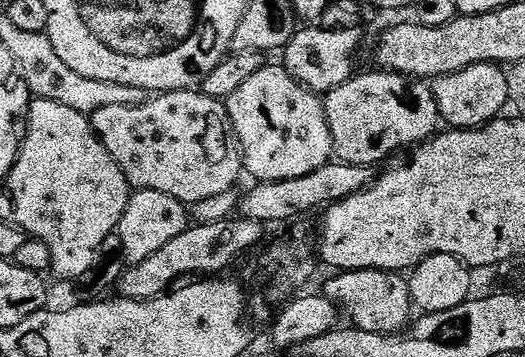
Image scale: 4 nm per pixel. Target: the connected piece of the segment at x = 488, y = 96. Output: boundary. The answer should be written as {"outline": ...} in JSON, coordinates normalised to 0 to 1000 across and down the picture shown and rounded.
{"outline":[[[910,176],[857,210],[842,210],[821,230],[819,246],[830,297],[838,314],[840,342],[865,361],[910,361],[916,350],[943,339],[962,303],[970,303],[966,244],[968,207],[954,185],[933,176]]]}

